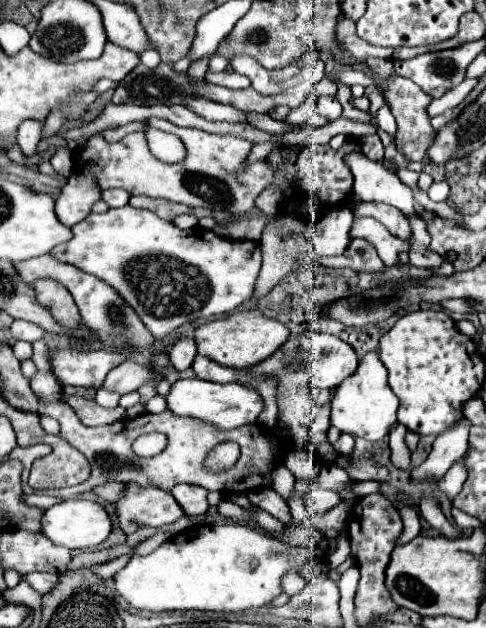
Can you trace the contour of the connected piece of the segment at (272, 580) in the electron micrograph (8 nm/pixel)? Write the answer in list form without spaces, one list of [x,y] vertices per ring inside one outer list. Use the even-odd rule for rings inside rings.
[[[204,524],[192,526],[148,556],[132,556],[130,562],[116,572],[116,592],[136,610],[168,612],[168,610],[212,610],[212,612],[244,612],[268,606],[282,594],[282,576],[286,572],[300,572],[308,560],[322,562],[316,548],[294,548],[282,544],[270,534],[248,524]]]

